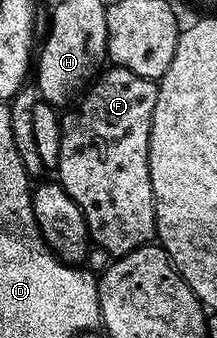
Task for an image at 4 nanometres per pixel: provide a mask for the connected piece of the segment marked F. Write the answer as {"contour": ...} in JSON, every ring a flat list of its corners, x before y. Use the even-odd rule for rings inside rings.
{"contour":[[115,65,109,68,108,72,95,76,94,82,72,107,77,106,73,111,65,110,60,115,62,153,58,181,66,189,66,193,70,193,78,209,82,209,91,242,95,246,97,243,102,250,109,251,109,256,119,257,151,244,156,234,156,202,150,181,148,146,158,83,155,79,138,77,138,73,130,73,130,69]]}

